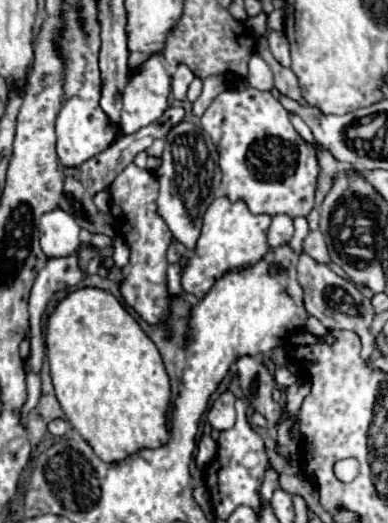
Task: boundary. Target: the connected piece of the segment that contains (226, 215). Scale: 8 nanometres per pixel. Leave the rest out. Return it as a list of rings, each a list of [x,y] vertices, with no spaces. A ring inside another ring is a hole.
[[[216,197],[204,215],[200,239],[196,243],[196,249],[192,251],[194,255],[188,259],[186,267],[182,269],[180,279],[184,293],[202,299],[216,283],[216,279],[220,279],[226,271],[256,265],[270,249],[266,243],[266,231],[270,221],[272,221],[270,217],[248,213],[244,201],[232,203],[228,201],[228,197]]]

